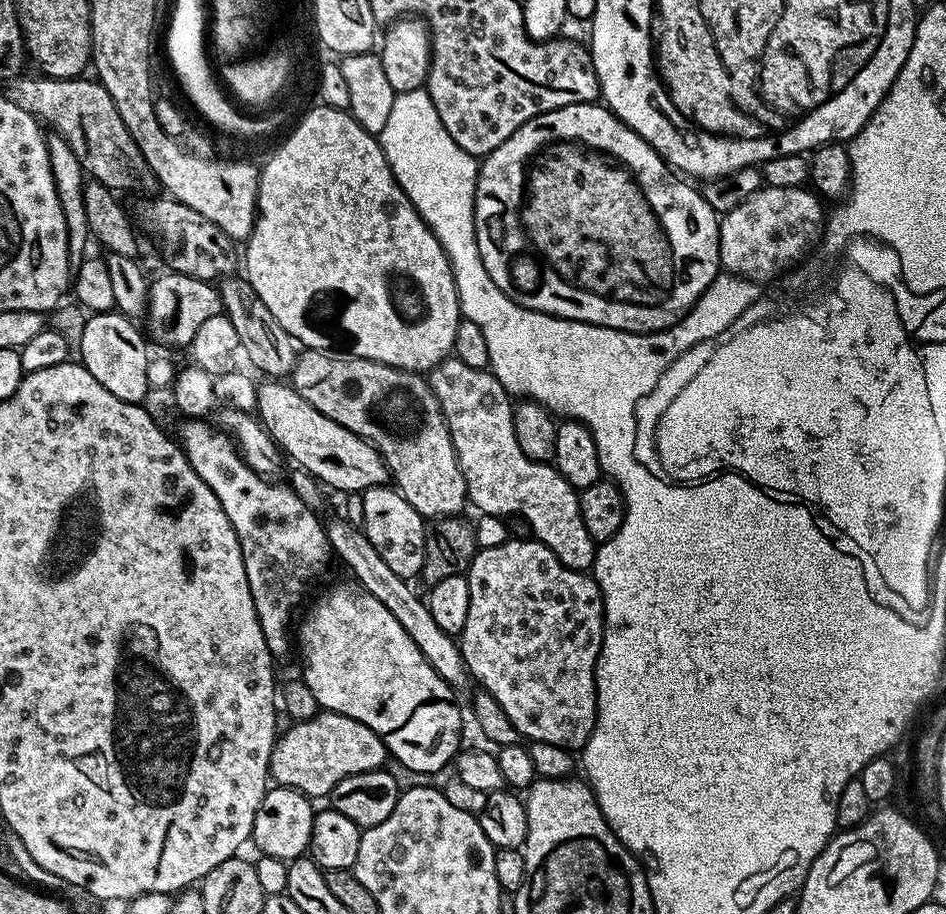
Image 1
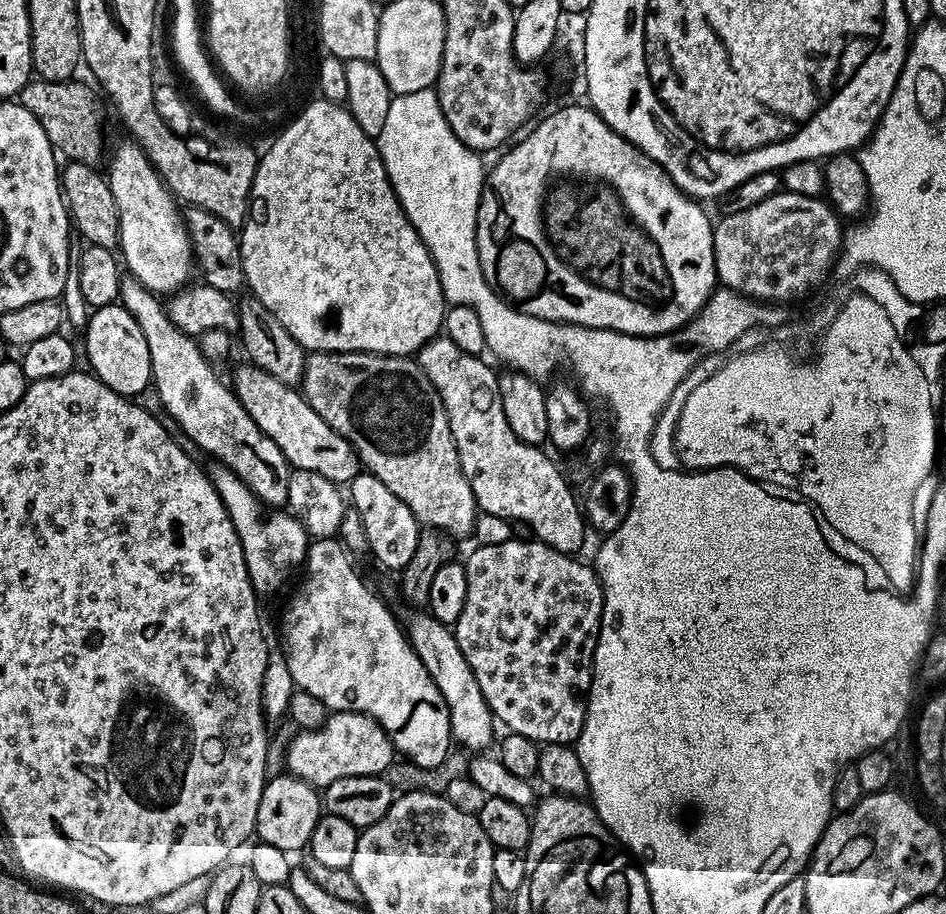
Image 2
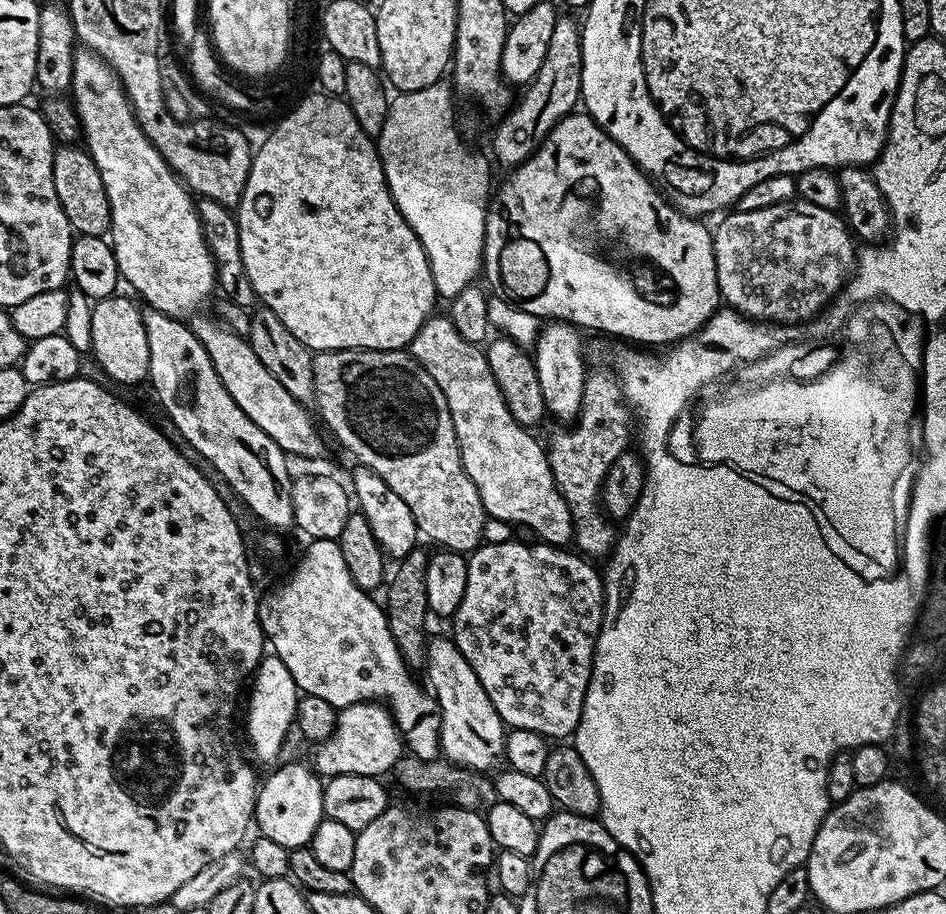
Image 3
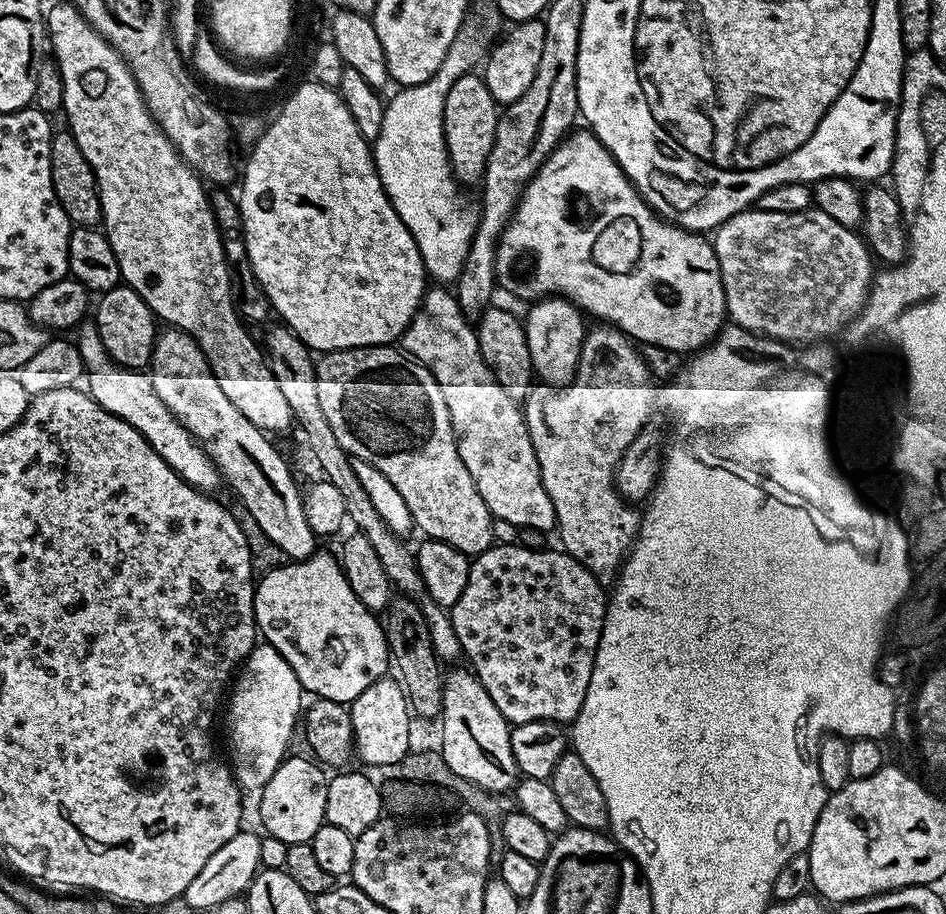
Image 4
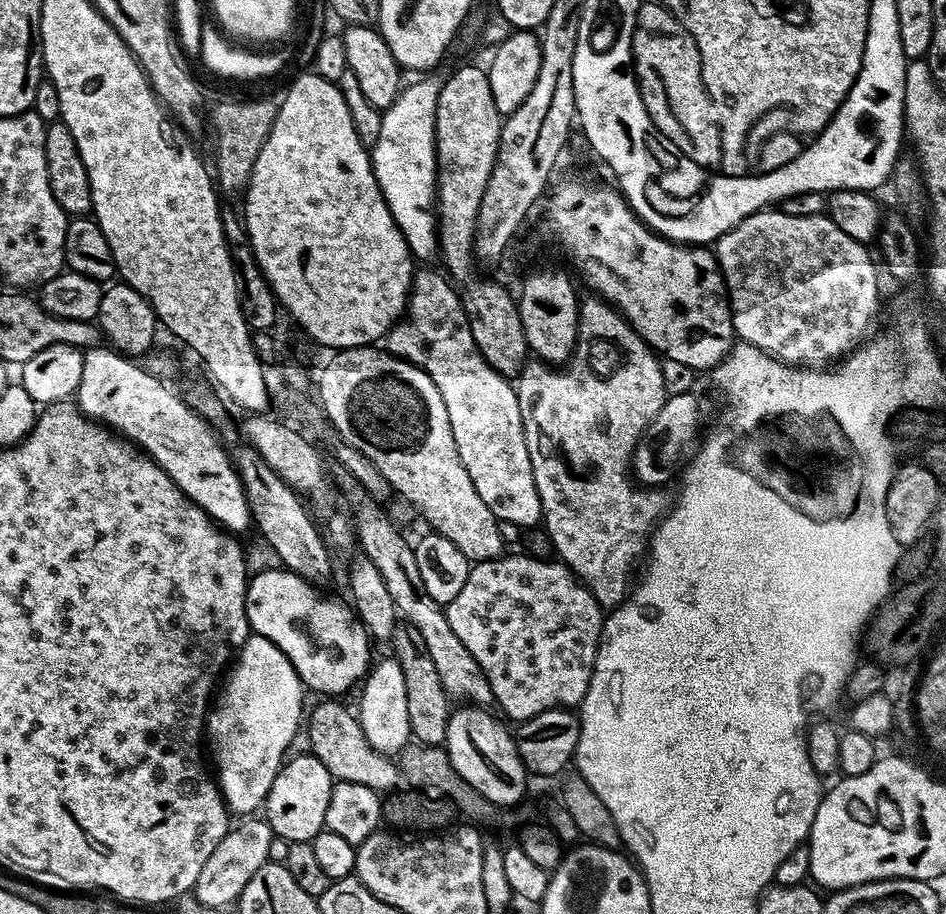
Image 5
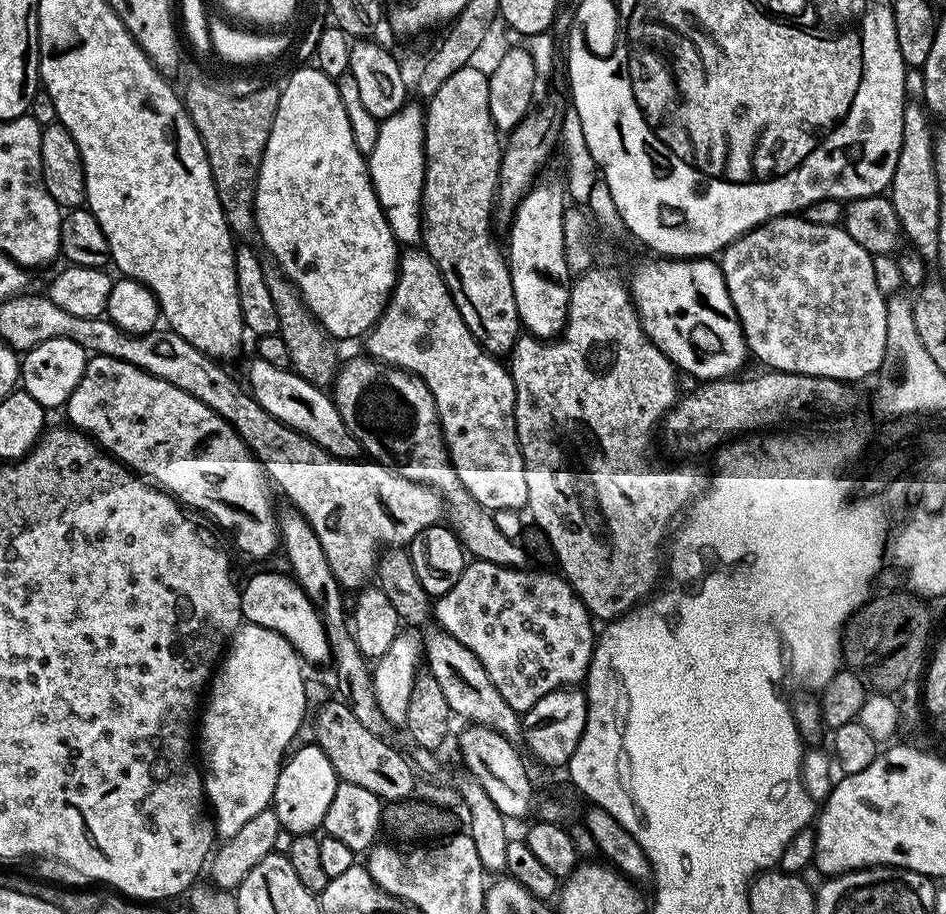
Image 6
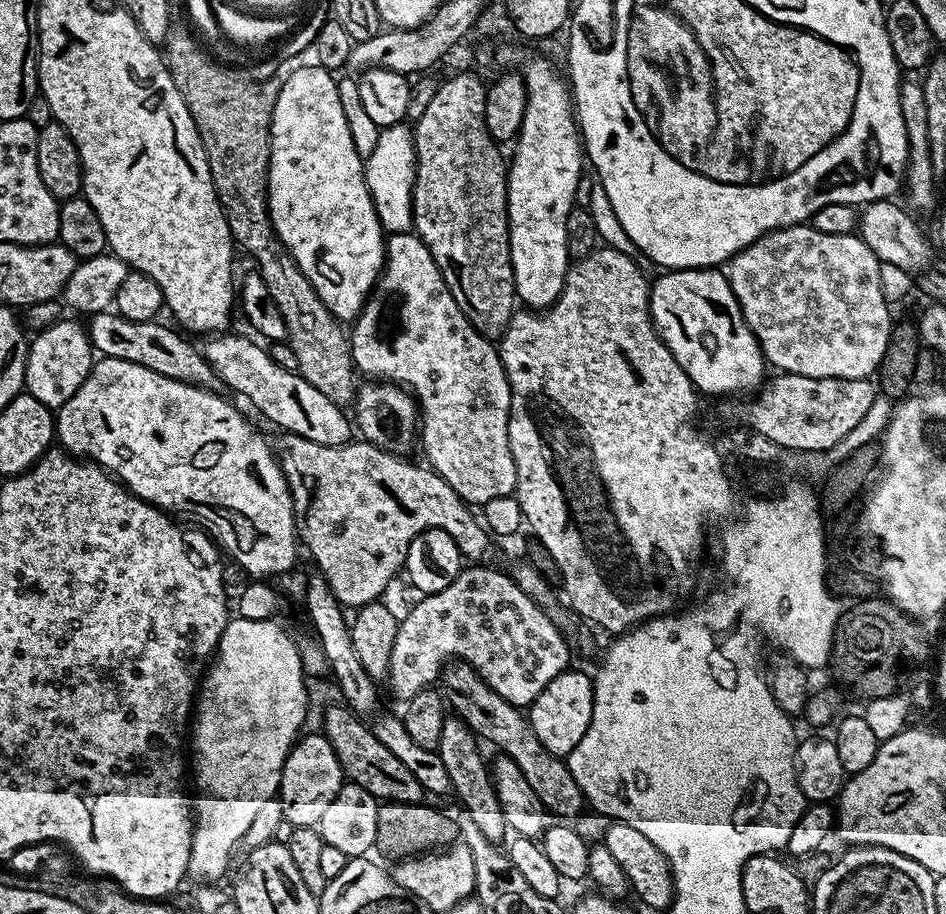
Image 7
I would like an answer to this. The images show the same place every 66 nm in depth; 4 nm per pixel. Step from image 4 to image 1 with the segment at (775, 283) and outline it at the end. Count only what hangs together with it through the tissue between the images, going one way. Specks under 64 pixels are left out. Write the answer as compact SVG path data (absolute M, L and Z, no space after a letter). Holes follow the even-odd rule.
M807 187L759 188L754 194L750 194L750 198L746 198L746 202L734 206L734 210L723 213L720 222L720 262L723 271L739 274L745 280L771 281L768 280L771 276L786 271L791 264L798 263L804 255L807 257L813 251L814 245L821 239L826 223L826 208L824 212L823 206L825 207L821 197Z

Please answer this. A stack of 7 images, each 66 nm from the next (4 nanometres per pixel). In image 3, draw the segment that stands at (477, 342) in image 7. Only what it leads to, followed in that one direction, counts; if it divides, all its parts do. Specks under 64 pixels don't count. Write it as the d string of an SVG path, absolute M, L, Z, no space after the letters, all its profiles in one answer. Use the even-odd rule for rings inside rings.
M444 314L429 316L422 330L418 330L412 339L410 355L423 366L426 374L430 374L430 378L434 378L434 382L438 382L438 390L442 390L446 398L460 447L460 461L482 498L485 513L494 518L502 518L513 526L521 524L522 527L537 532L540 535L537 537L543 543L567 545L567 540L569 543L573 539L572 515L552 477L545 445L539 444L532 437L533 433L523 428L510 414L498 390L498 382L494 382L494 374L490 374L487 355L477 345L466 342L466 338L462 338L462 334L458 334L454 328L454 322Z

